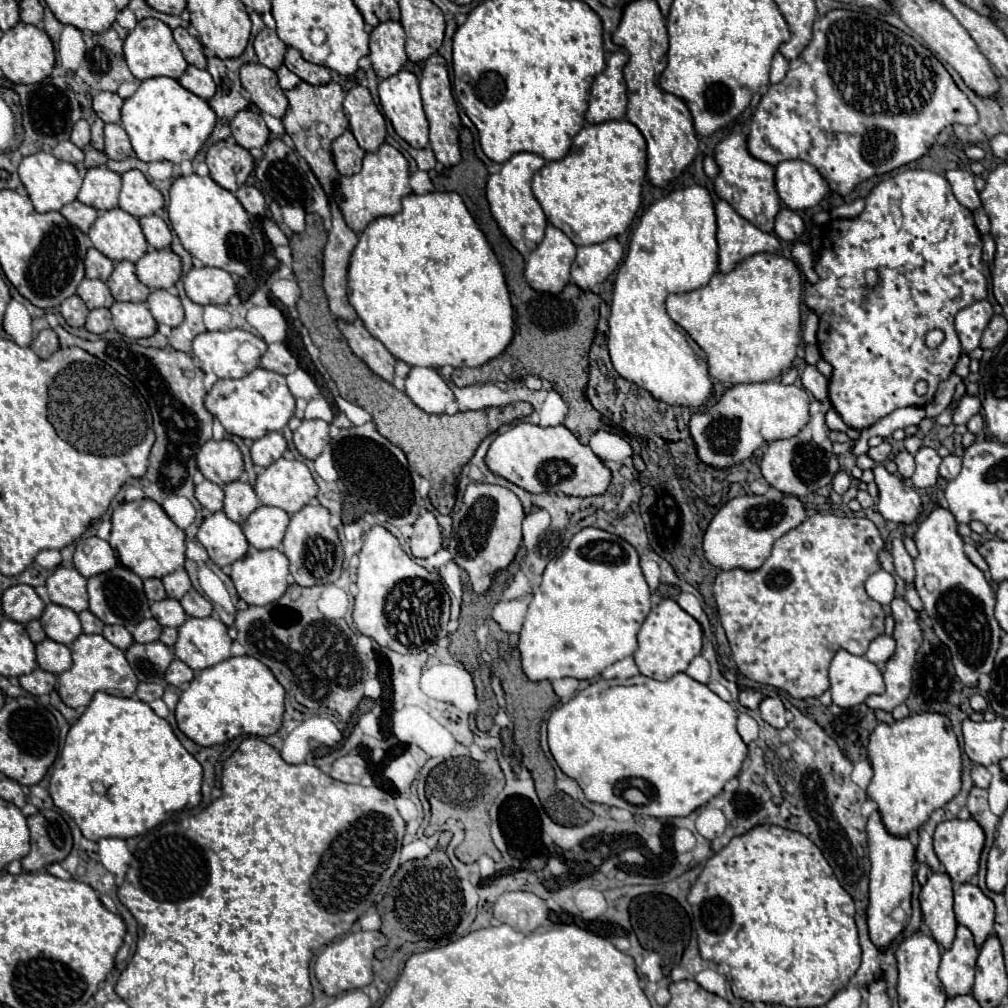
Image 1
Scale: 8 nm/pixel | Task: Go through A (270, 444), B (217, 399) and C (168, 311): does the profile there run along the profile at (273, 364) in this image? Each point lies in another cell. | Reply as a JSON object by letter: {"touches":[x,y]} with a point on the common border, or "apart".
{"A":"apart","B":{"touches":[272,370]},"C":"apart"}

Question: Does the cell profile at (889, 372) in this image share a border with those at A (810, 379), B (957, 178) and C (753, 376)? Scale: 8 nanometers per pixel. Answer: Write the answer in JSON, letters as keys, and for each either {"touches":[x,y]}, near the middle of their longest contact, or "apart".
{"A":{"touches":[827,389]},"B":{"touches":[954,194]},"C":{"touches":[801,294]}}

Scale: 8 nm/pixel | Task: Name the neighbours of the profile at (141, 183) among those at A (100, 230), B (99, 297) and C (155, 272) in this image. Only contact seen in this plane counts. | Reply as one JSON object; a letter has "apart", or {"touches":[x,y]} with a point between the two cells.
{"A":{"touches":[128,212]},"B":"apart","C":"apart"}

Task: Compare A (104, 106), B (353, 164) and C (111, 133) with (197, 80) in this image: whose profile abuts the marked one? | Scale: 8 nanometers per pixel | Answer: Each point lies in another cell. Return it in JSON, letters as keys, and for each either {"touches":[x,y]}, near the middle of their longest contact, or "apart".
{"A":"apart","B":"apart","C":"apart"}

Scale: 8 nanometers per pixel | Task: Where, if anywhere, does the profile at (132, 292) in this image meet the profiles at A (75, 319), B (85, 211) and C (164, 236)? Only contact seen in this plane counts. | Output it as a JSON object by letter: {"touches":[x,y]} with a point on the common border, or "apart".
{"A":"apart","B":"apart","C":"apart"}

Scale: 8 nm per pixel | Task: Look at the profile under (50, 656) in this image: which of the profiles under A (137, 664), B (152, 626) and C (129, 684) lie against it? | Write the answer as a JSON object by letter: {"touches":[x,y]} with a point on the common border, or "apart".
{"A":"apart","B":"apart","C":{"touches":[71,659]}}

